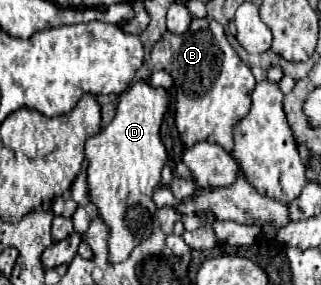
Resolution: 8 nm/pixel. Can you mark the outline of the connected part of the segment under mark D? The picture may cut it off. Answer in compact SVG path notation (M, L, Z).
M136 82L130 86L130 90L122 94L114 120L104 130L100 130L96 136L90 136L86 140L88 196L90 196L90 202L98 208L98 216L102 218L102 222L110 228L110 238L108 238L108 262L110 264L128 260L130 252L154 232L152 218L156 212L156 204L152 200L152 194L160 186L160 172L168 158L166 148L160 140L160 124L162 124L166 106L168 106L168 94L164 88L154 90L148 86L148 82Z

